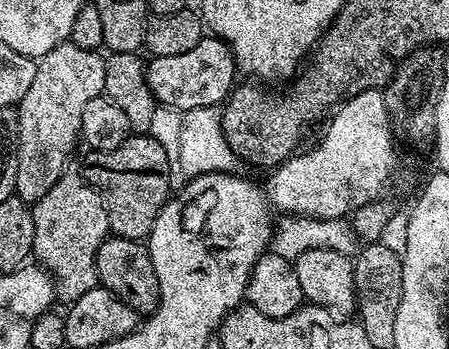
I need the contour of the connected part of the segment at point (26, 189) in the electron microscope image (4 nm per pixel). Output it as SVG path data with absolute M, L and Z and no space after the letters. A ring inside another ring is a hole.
M66 42L36 61L35 82L27 86L27 94L23 94L21 103L16 105L19 142L16 195L22 200L35 202L43 198L70 167L69 159L81 140L83 109L91 98L102 95L105 90L106 57L101 54Z

